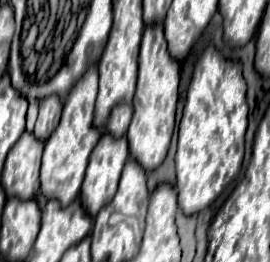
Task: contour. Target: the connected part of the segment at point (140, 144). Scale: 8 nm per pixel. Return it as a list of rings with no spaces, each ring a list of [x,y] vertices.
[[[161,25],[145,27],[139,55],[139,81],[133,99],[133,119],[129,125],[129,153],[131,157],[145,167],[147,171],[157,169],[169,151],[173,129],[175,129],[175,111],[179,99],[179,63],[169,55],[167,41]]]

